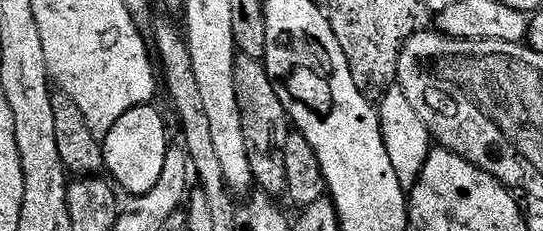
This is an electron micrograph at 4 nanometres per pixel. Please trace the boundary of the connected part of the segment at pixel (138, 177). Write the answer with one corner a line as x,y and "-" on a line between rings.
135,106
127,110
127,114
123,114
115,126
111,126
101,144
101,155
105,157
104,171
110,172
108,175
112,183
122,193
129,192
130,197
142,196
151,191
155,182
159,182
159,174
163,174
163,162
167,162
170,147
169,132
165,129
165,120
157,106

